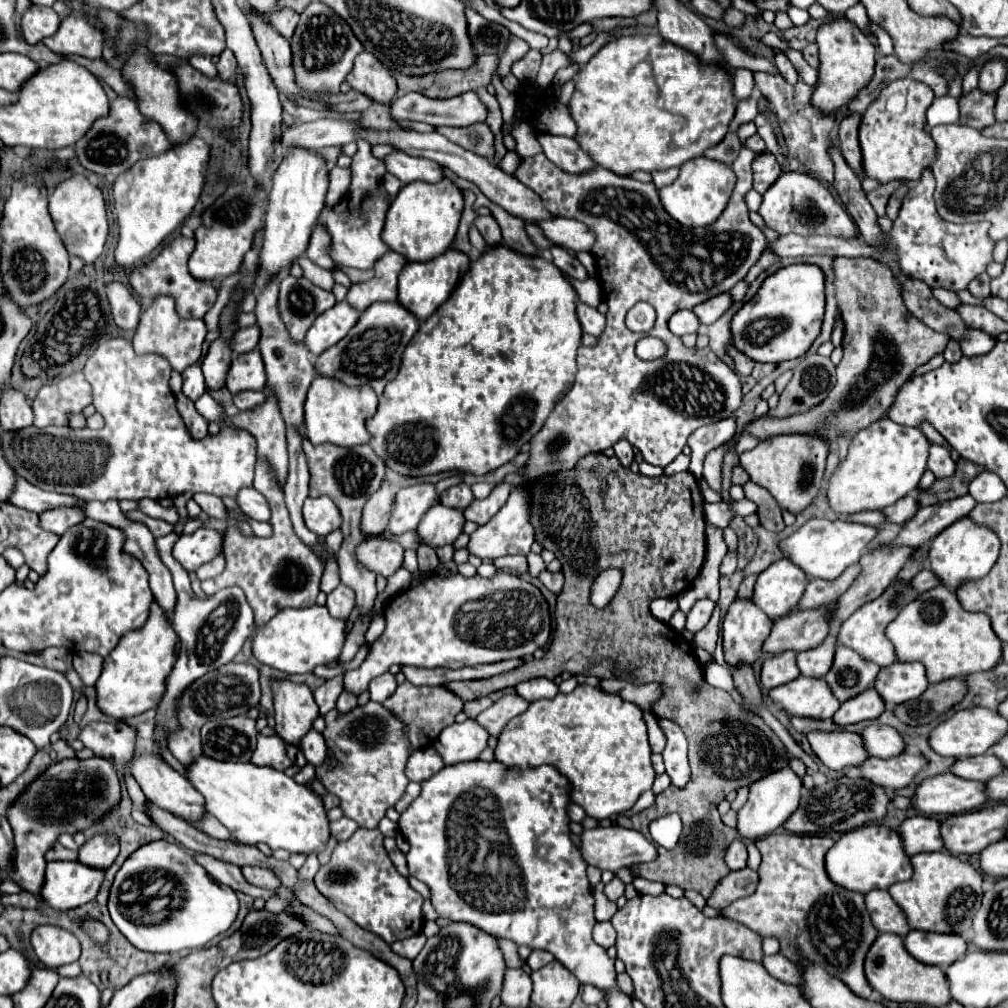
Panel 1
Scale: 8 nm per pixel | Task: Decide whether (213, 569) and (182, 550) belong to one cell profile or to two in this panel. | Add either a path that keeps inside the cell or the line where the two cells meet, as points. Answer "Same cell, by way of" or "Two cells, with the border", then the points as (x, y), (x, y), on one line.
Two cells, with the border (196, 572), (201, 565), (217, 558), (222, 548)

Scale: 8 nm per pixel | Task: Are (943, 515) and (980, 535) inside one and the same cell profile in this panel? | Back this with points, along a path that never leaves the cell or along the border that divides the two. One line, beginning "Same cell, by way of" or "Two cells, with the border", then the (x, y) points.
Two cells, with the border (929, 545), (943, 529), (952, 525), (955, 521), (969, 516)

